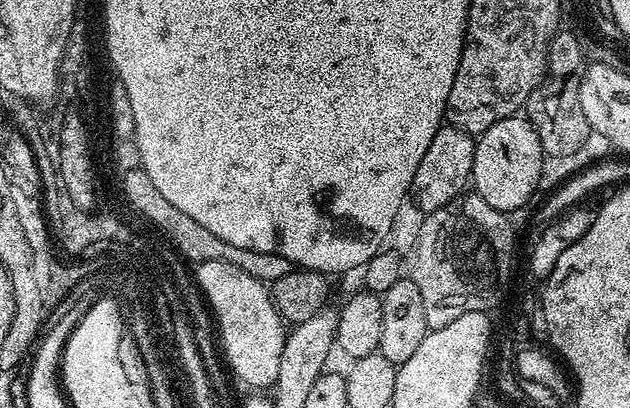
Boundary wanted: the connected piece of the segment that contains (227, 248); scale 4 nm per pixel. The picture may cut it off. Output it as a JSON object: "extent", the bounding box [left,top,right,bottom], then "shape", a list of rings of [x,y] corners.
{"extent":[121,167,293,283],"shape":[[[141,167],[123,173],[121,180],[127,185],[127,194],[131,197],[131,201],[135,201],[135,205],[139,209],[143,209],[145,213],[151,213],[151,217],[161,223],[171,237],[177,238],[182,246],[181,255],[185,260],[192,261],[192,266],[198,267],[201,263],[210,261],[233,263],[233,267],[241,267],[241,271],[245,271],[245,275],[253,275],[253,279],[264,283],[276,281],[281,279],[281,275],[291,273],[293,266],[289,259],[285,259],[285,255],[277,255],[269,251],[249,251],[245,247],[233,247],[233,243],[225,243],[225,239],[213,235],[213,231],[209,231],[209,227],[201,227],[201,223],[197,223],[197,219],[185,215],[185,211],[179,210],[174,203],[169,203],[169,199],[165,199],[165,195],[161,195],[161,191],[157,191],[153,179],[149,179],[149,175]]]}

